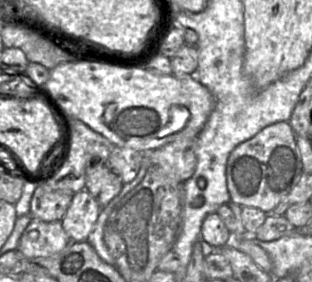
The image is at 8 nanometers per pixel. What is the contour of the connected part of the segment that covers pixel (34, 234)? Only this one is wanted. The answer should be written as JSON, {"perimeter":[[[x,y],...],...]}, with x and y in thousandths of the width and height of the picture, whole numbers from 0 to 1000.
{"perimeter":[[[103,777],[64,844],[54,887],[93,915],[157,911],[202,890],[228,858],[196,784]]]}

